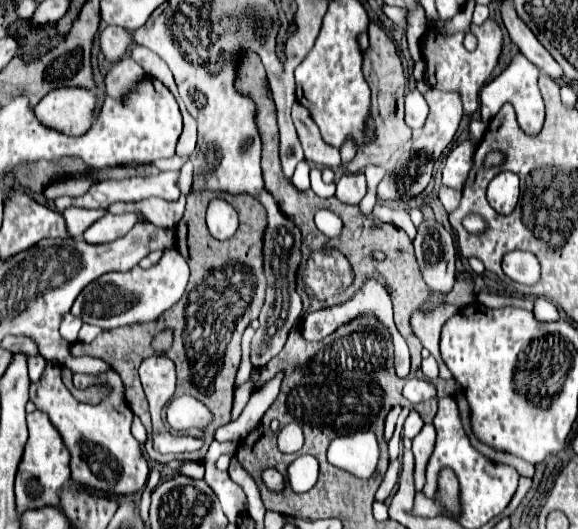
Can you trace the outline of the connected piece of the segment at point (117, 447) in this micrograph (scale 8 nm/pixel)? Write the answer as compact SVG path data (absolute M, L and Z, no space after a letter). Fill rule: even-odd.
M48 362L42 380L36 386L30 384L30 400L36 404L38 410L50 416L50 420L62 434L72 454L72 462L70 462L72 480L80 488L92 488L108 496L136 494L144 488L148 480L148 464L142 458L138 440L132 438L130 434L132 410L128 408L124 400L122 380L114 370L97 377L88 374L82 374L82 376L90 378L88 386L99 384L110 388L110 392L104 396L104 402L94 406L94 404L80 404L78 400L74 400L74 396L62 384L58 362Z

